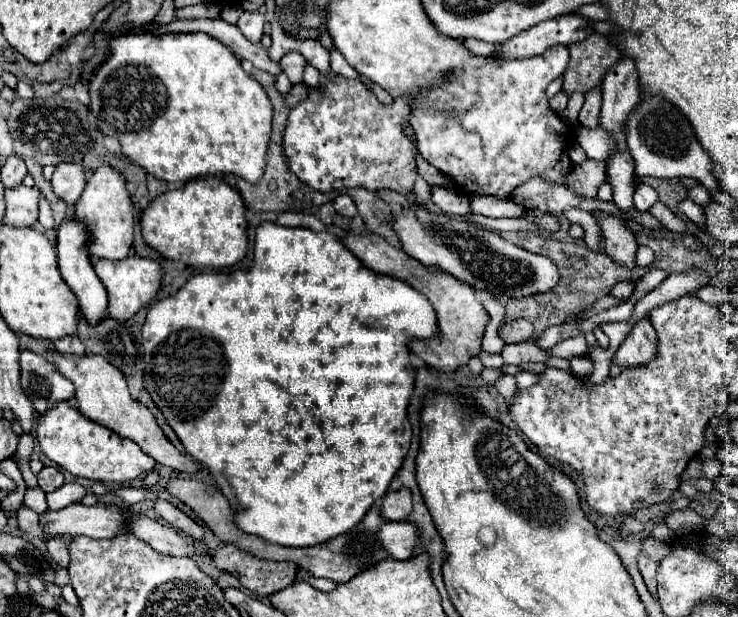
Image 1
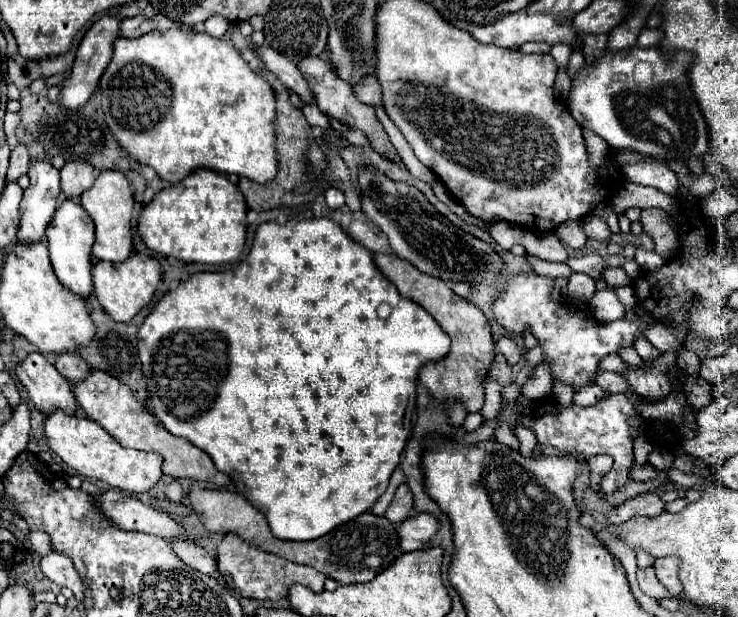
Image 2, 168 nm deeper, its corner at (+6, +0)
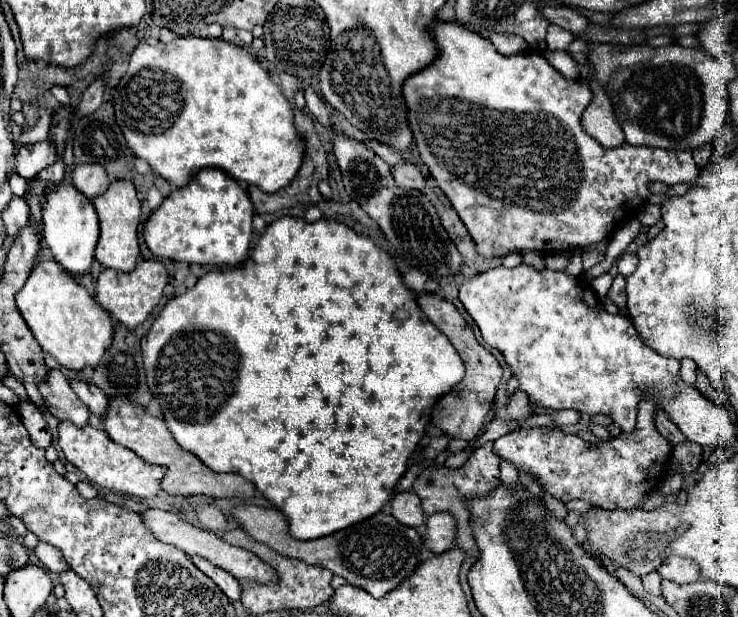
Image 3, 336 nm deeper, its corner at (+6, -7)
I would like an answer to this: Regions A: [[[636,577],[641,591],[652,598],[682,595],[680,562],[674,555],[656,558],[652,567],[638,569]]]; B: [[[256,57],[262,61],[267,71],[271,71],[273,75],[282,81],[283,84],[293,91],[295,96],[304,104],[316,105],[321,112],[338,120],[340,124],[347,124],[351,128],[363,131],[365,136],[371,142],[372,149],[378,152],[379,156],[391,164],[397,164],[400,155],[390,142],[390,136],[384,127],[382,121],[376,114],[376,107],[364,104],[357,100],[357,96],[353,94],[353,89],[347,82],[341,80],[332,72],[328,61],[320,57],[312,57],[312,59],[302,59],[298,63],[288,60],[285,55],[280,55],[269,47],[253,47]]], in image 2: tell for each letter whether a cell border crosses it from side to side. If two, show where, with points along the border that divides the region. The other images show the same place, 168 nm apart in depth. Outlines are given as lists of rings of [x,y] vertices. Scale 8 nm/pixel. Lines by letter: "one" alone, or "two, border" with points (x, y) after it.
A: two, border (651, 567), (654, 569), (660, 583), (671, 595)
B: two, border (296, 63), (295, 65), (312, 91), (316, 104)

